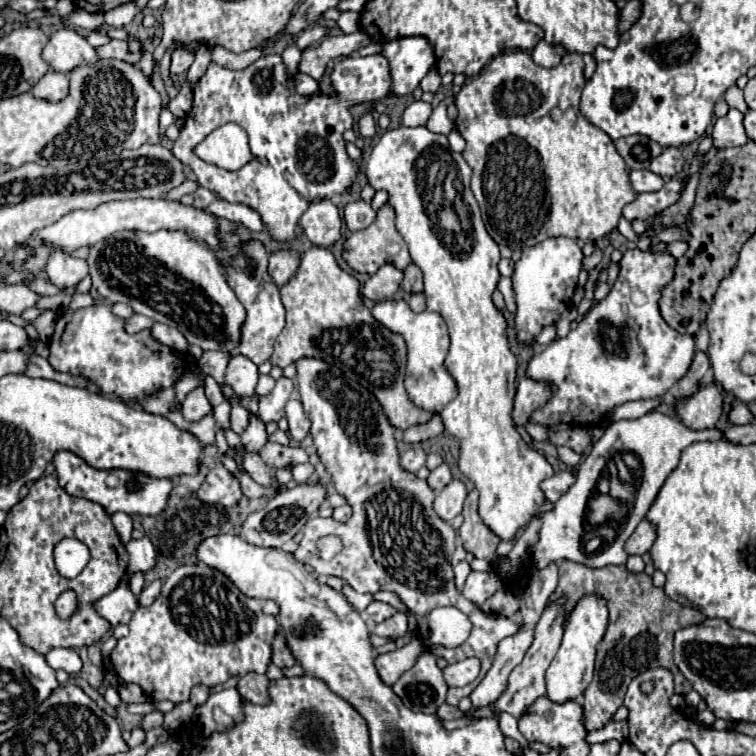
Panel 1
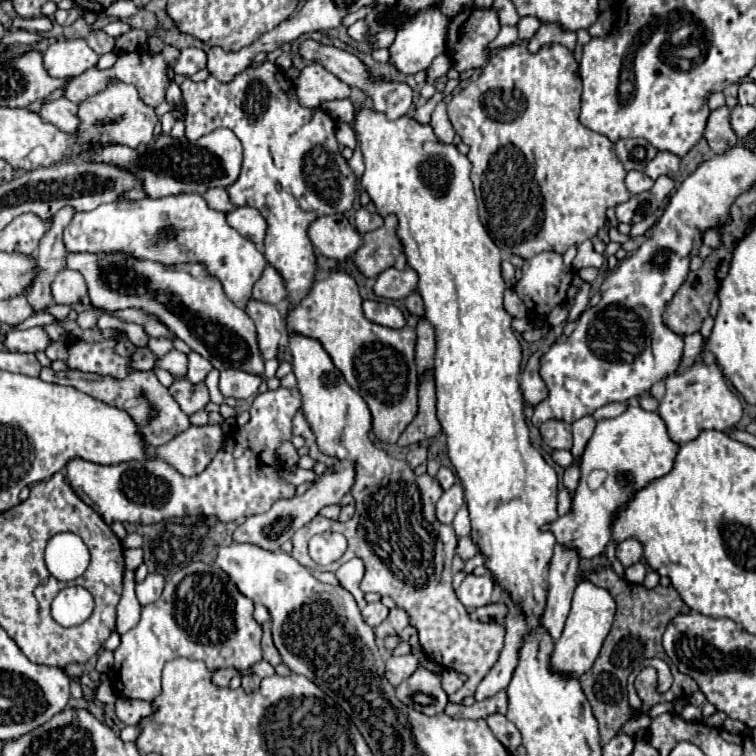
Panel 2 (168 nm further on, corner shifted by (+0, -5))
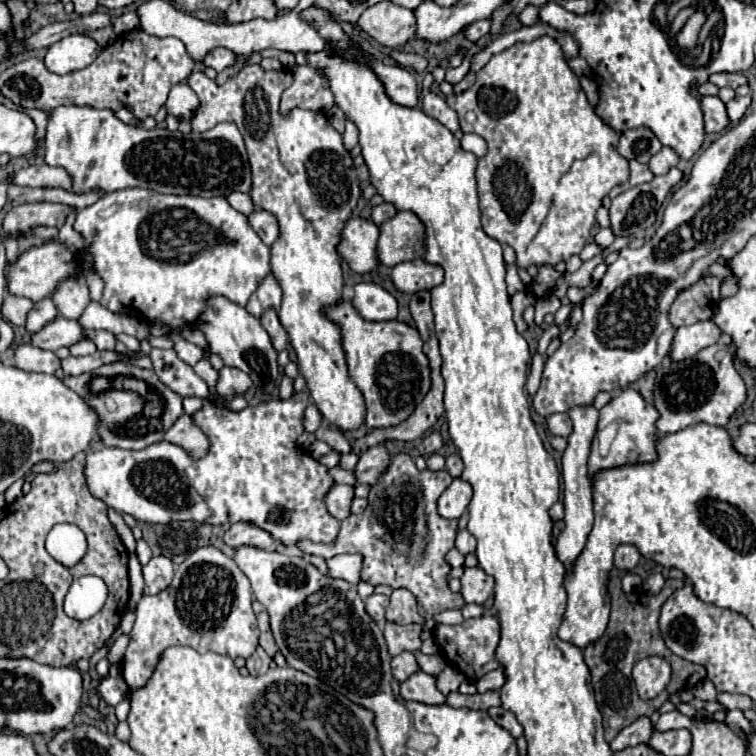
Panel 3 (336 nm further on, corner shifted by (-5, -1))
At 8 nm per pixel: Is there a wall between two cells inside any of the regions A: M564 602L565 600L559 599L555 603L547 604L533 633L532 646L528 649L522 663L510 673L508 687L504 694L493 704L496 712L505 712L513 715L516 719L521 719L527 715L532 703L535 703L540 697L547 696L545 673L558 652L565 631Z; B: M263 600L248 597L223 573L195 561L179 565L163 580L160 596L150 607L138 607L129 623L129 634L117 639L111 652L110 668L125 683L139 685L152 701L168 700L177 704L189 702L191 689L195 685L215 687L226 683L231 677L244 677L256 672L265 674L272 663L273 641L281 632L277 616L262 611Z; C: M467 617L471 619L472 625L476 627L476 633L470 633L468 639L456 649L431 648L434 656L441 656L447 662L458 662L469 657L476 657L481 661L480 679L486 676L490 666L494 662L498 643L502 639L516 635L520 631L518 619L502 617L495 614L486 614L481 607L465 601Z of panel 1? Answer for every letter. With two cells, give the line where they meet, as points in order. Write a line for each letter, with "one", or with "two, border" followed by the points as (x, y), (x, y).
A: one
B: one
C: one

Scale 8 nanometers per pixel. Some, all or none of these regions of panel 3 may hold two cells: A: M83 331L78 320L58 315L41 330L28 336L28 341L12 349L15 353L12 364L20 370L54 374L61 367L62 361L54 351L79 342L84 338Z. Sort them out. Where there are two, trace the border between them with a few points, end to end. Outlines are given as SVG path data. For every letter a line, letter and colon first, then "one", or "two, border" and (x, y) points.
A: two, border (28, 340), (37, 347), (53, 351)

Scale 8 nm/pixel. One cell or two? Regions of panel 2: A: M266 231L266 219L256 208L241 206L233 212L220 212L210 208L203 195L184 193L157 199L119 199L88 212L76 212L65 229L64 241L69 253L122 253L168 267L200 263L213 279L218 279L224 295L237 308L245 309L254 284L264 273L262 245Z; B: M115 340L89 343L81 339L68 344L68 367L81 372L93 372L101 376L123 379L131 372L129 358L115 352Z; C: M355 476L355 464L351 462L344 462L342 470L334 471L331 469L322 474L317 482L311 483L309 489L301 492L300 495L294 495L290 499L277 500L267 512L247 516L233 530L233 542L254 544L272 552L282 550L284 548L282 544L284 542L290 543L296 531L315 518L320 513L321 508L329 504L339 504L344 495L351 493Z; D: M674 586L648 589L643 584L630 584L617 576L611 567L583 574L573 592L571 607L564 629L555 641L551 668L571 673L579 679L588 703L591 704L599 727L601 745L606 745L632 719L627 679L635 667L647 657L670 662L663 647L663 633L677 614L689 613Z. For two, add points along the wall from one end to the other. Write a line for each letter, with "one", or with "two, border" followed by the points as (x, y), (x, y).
A: two, border (227, 213), (226, 220), (242, 235), (261, 248)
B: one
C: one
D: two, border (582, 577), (603, 587), (615, 602), (616, 610), (609, 631), (592, 665), (579, 678)

